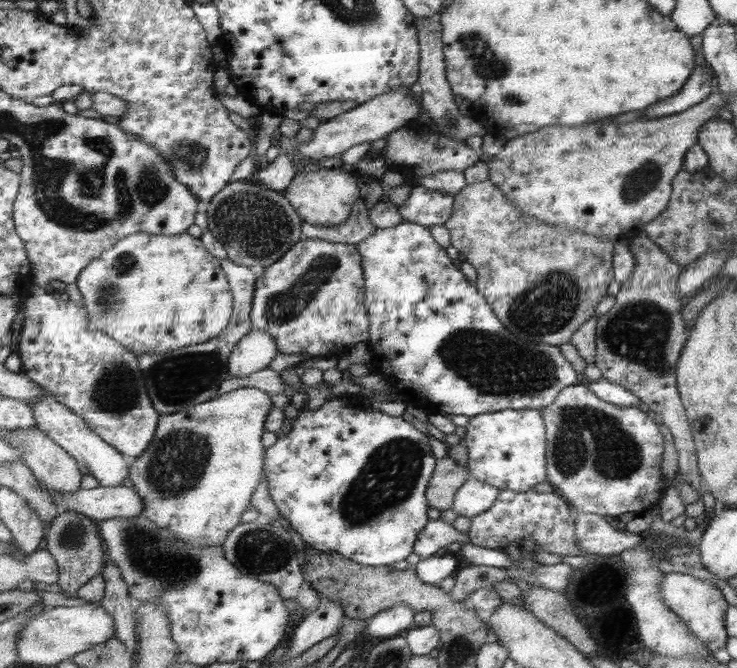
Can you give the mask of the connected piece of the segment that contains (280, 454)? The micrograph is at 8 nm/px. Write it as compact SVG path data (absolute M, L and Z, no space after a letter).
M347 398L332 399L326 401L317 410L309 411L301 408L297 418L292 423L289 432L279 433L276 442L265 450L264 460L264 477L268 481L268 493L272 497L272 501L278 508L279 515L282 515L290 526L300 534L304 543L314 550L324 553L338 553L350 560L364 566L390 566L406 560L413 552L414 544L420 537L420 533L425 526L429 524L430 503L428 502L427 492L429 490L430 478L437 470L437 462L439 458L434 458L432 454L432 444L430 444L430 433L426 430L418 430L418 426L414 426L414 422L406 421L401 416L390 416L375 408L375 405L366 406L362 402L355 402Z

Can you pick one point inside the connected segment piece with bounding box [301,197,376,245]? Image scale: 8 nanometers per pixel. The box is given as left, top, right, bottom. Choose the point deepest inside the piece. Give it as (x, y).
(358, 227)

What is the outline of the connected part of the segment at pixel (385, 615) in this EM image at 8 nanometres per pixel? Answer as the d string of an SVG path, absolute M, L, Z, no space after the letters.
M398 604L367 620L364 629L374 638L396 637L403 630L410 628L414 616L412 609L405 604Z

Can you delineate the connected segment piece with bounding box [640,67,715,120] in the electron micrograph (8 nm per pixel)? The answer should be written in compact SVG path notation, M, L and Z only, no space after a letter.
M697 67L691 74L681 92L666 97L654 105L647 106L642 113L640 120L652 120L654 117L661 117L684 112L687 108L702 102L712 94L713 76L702 73Z

